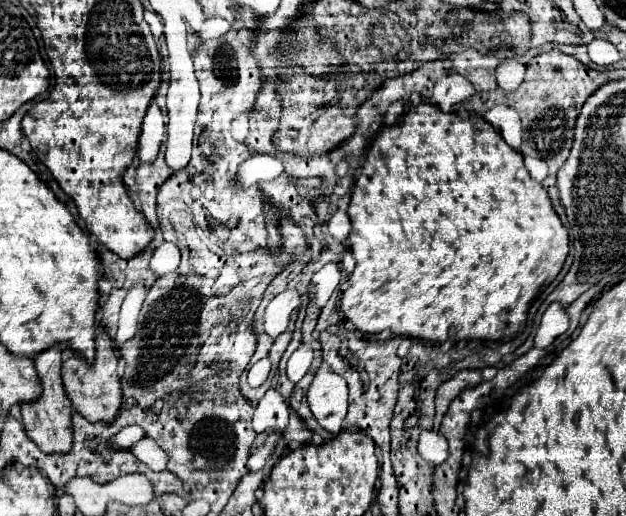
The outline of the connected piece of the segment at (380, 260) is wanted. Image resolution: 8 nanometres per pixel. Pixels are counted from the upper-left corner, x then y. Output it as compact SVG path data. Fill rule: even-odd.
M417 104L409 106L409 112L399 118L393 126L383 126L379 134L373 138L367 158L361 166L361 174L351 192L349 204L349 218L351 218L351 254L357 260L357 266L349 278L349 286L341 296L341 314L347 318L357 330L367 334L379 334L381 330L391 330L393 336L411 336L423 338L431 342L445 342L445 340L483 340L483 342L499 342L503 338L503 330L507 324L525 324L527 310L537 292L551 284L555 276L561 272L567 252L569 252L569 234L567 228L561 224L557 212L551 206L549 194L545 188L531 180L521 152L505 146L505 140L489 122L483 122L479 114L471 114L467 120L461 120L457 114L441 112L435 104ZM507 310L509 318L501 320L499 312Z

